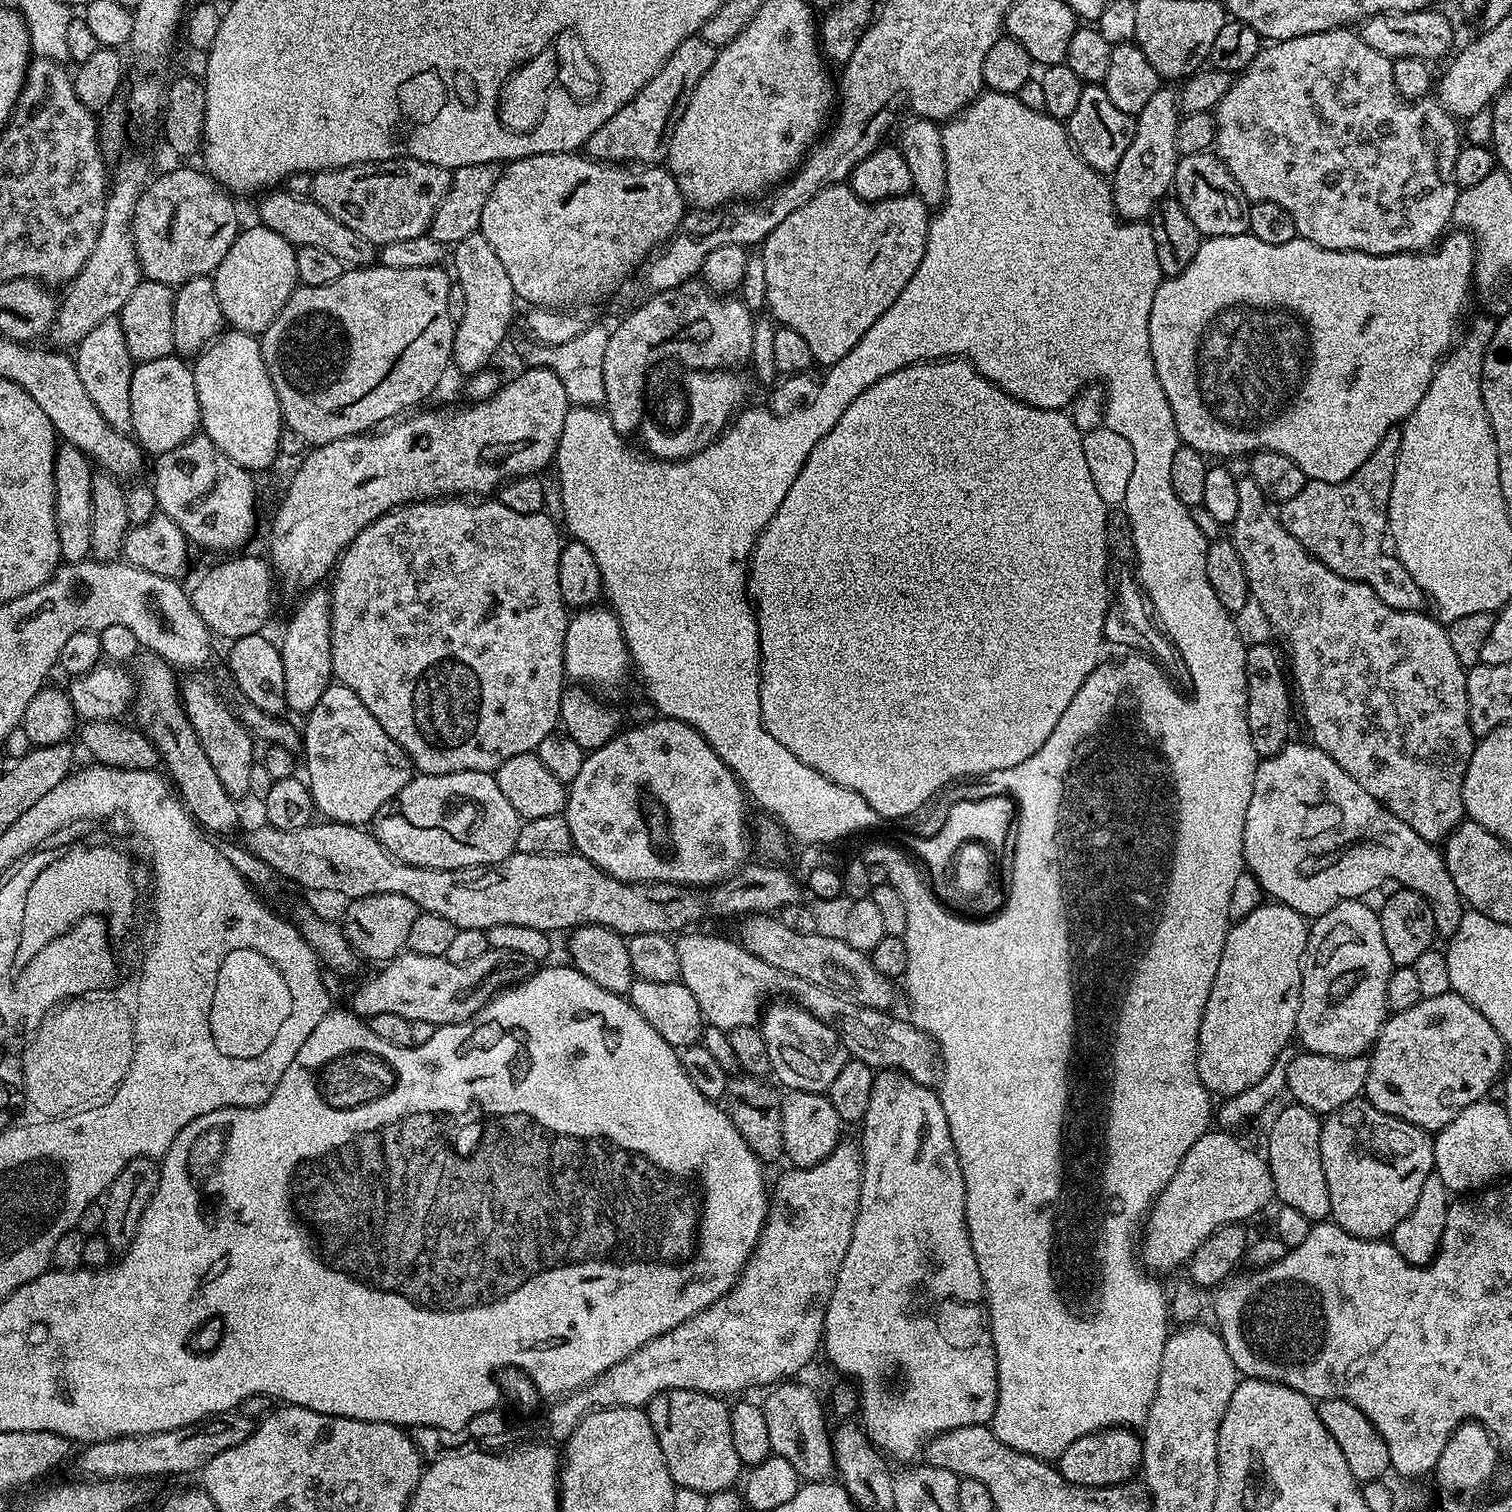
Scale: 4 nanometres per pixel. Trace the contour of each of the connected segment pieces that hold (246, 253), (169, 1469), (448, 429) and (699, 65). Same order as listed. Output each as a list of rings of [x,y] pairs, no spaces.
[[[263,226],[256,228],[245,227],[234,238],[234,246],[226,250],[226,258],[216,268],[212,281],[214,290],[218,294],[218,306],[222,306],[225,321],[237,332],[251,332],[263,334],[274,322],[274,318],[286,306],[290,294],[298,286],[298,262],[296,261],[296,248],[282,234],[274,234],[274,230]]]
[[[238,1410],[220,1412],[216,1416],[208,1416],[204,1420],[194,1422],[190,1426],[182,1426],[178,1430],[155,1432],[145,1436],[115,1436],[112,1440],[103,1440],[97,1444],[89,1444],[80,1456],[80,1468],[85,1477],[94,1480],[131,1480],[136,1476],[180,1476],[183,1472],[199,1473],[210,1462],[210,1458],[218,1458],[222,1450],[230,1450],[230,1446],[238,1446],[238,1442],[246,1442],[254,1427],[253,1417],[242,1414]]]
[[[531,366],[523,370],[525,372],[514,377],[509,384],[508,381],[501,383],[500,389],[489,400],[468,402],[465,408],[417,411],[414,414],[417,416],[405,424],[393,423],[389,432],[347,436],[313,447],[296,464],[301,463],[272,520],[267,555],[275,579],[279,583],[281,580],[288,592],[311,590],[329,579],[348,543],[358,538],[360,531],[370,526],[370,522],[387,512],[393,512],[404,504],[415,504],[417,500],[484,498],[517,476],[543,473],[543,468],[547,464],[549,467],[556,459],[558,438],[562,438],[562,422],[566,422],[570,405],[566,398],[566,386],[562,386],[562,378],[558,378],[554,370]]]
[[[699,34],[686,38],[686,42],[682,42],[674,54],[670,54],[662,70],[658,70],[658,74],[654,74],[654,78],[650,78],[650,82],[646,82],[646,86],[642,86],[642,90],[638,90],[638,94],[634,94],[634,98],[630,98],[630,102],[626,102],[626,106],[614,114],[614,118],[609,118],[603,126],[594,130],[594,134],[590,134],[586,145],[587,155],[601,164],[659,165],[668,155],[666,133],[675,128],[682,118],[698,82],[702,82],[702,74],[714,66],[717,51]]]

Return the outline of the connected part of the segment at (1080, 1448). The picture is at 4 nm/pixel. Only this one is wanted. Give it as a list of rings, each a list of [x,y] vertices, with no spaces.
[[[1105,1428],[1070,1442],[1058,1457],[1060,1472],[1071,1484],[1087,1488],[1105,1488],[1125,1484],[1141,1471],[1144,1463],[1144,1446],[1141,1437],[1130,1428]]]

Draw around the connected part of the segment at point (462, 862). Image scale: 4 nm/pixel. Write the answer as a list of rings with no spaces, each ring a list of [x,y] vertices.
[[[493,773],[416,774],[378,810],[374,835],[403,864],[442,870],[487,868],[516,851],[521,823],[514,806],[498,790]]]

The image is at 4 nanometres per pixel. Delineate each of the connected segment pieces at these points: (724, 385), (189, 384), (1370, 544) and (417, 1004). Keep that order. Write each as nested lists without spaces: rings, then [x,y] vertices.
[[[694,370],[686,378],[686,394],[693,401],[686,412],[688,425],[681,432],[648,430],[643,433],[647,455],[657,460],[683,460],[685,456],[708,448],[729,427],[730,421],[745,407],[748,384],[736,370]]]
[[[173,354],[166,358],[154,358],[154,362],[136,364],[130,378],[130,418],[132,419],[131,435],[145,453],[153,457],[166,454],[190,437],[201,431],[200,407],[198,406],[198,390],[194,386],[194,374],[181,357]]]
[[[1395,427],[1378,442],[1374,454],[1362,462],[1353,476],[1337,484],[1308,480],[1294,498],[1279,505],[1278,515],[1280,524],[1286,526],[1289,534],[1298,538],[1300,545],[1315,560],[1321,560],[1334,570],[1334,574],[1370,586],[1370,590],[1394,610],[1418,612],[1425,607],[1426,594],[1418,582],[1406,574],[1399,558],[1386,547],[1390,486],[1394,486],[1399,445],[1400,428]]]
[[[489,948],[486,954],[478,958],[473,958],[471,962],[450,962],[445,956],[423,956],[414,954],[407,950],[400,953],[383,965],[381,972],[376,972],[356,993],[352,996],[351,1011],[356,1015],[370,1018],[374,1014],[402,1014],[402,1018],[407,1020],[417,1020],[418,1022],[434,1022],[435,1024],[461,1024],[466,1022],[485,1008],[492,997],[498,992],[503,992],[505,988],[523,982],[527,976],[531,976],[537,971],[537,961],[525,958],[522,954],[510,954],[510,950],[498,950]]]

